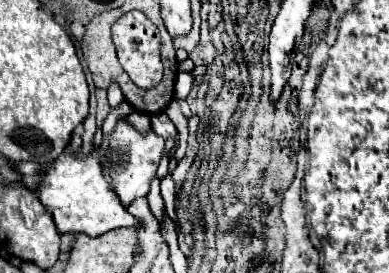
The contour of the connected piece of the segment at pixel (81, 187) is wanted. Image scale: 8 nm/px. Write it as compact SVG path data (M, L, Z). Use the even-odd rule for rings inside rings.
M62 153L54 161L54 167L48 169L44 177L40 177L36 195L42 201L42 205L50 209L60 233L86 233L90 237L98 237L108 229L142 225L142 221L130 215L116 199L116 193L102 175L102 167L96 153L88 157Z

